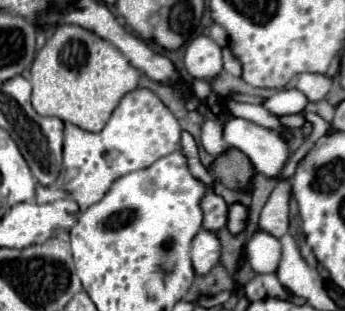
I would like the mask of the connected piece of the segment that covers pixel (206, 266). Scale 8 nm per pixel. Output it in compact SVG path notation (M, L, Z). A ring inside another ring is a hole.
M200 230L192 242L192 266L196 270L196 274L204 276L208 274L220 260L220 240L214 232L208 230Z

